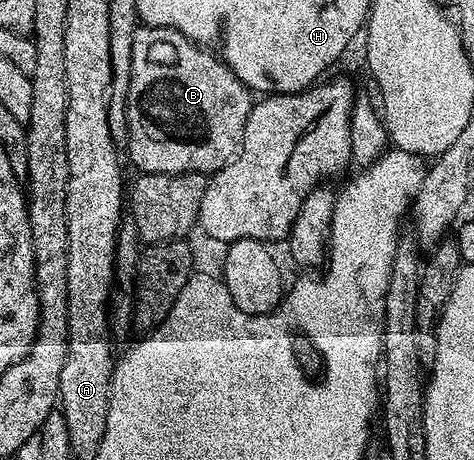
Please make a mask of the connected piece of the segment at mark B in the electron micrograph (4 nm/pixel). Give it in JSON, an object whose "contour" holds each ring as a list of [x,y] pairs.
{"contour":[[[140,24],[139,30],[133,35],[133,63],[131,64],[131,78],[129,79],[129,91],[127,92],[127,139],[125,153],[131,156],[131,161],[136,165],[139,173],[201,173],[210,175],[235,160],[239,146],[243,144],[245,135],[245,123],[251,114],[253,104],[252,90],[248,89],[237,75],[223,60],[218,52],[210,53],[210,48],[204,47],[197,41],[191,41],[185,35],[178,33],[176,29],[165,27],[153,27]]]}

